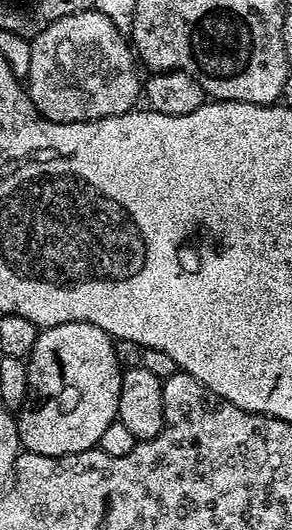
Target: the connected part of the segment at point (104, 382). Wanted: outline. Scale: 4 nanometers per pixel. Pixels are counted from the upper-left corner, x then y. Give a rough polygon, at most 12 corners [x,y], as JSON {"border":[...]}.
{"border":[[83,321],[42,329],[16,417],[27,453],[95,448],[123,366]]}

